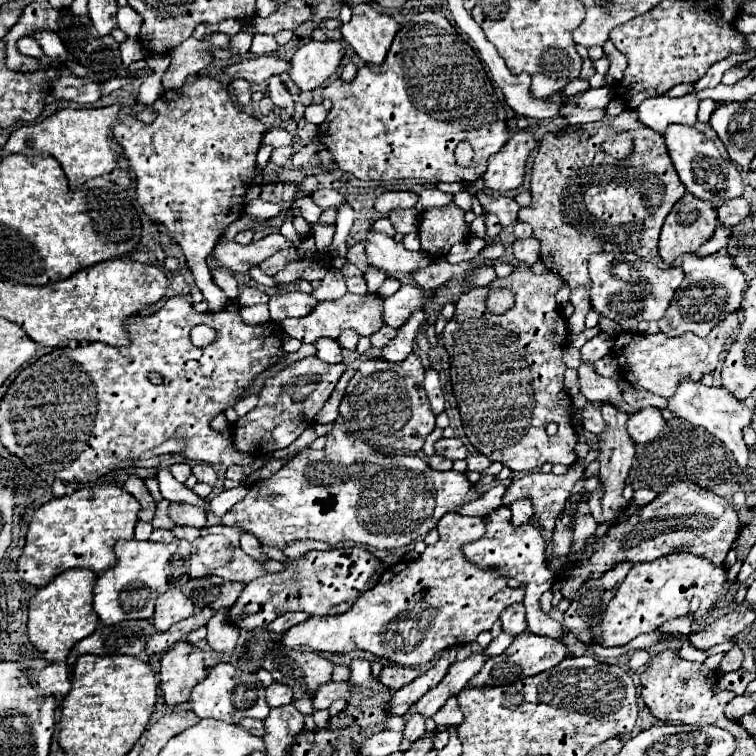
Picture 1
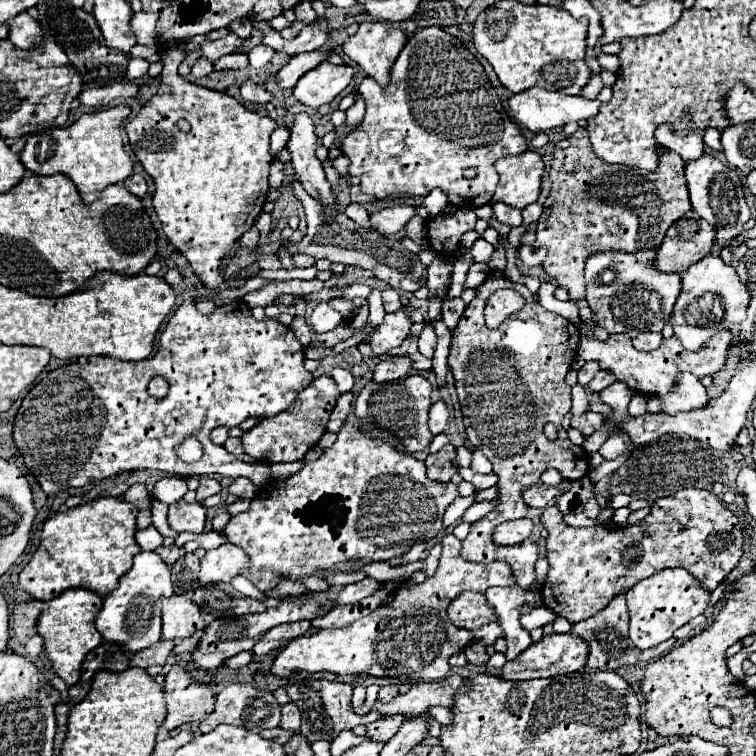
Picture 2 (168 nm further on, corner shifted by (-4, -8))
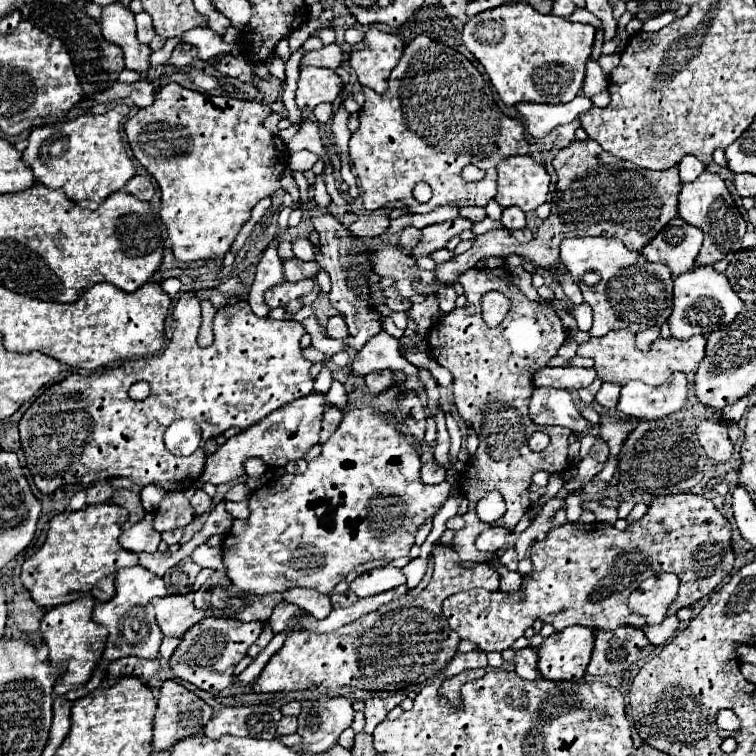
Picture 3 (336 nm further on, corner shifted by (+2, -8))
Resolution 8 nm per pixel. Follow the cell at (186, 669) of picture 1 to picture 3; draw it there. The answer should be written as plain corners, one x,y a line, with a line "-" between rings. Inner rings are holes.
166,680
164,686
160,688
160,698
158,698
158,710
156,710
156,718
154,718
154,740
152,746
154,750
170,750
178,740
186,738
186,736
194,736
198,734
208,720
212,718
214,710
200,700
196,694
188,692
184,686
180,686
174,680

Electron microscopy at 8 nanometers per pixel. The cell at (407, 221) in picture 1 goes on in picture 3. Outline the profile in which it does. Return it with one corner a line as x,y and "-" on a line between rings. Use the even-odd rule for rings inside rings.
408,226
408,228
404,228
404,230
400,232
400,242
398,242
398,246
404,248
404,250
412,250
412,248
416,248
416,244
420,242
420,236
422,236
420,230

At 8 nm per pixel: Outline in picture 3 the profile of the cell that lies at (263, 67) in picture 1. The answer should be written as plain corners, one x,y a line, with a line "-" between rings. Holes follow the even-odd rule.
328,44
316,52
308,52
302,58
302,66
318,66
318,68
332,68
336,70
344,62
344,50
338,44

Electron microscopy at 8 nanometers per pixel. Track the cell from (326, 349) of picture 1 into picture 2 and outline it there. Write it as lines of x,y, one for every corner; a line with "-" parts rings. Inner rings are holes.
334,368
332,370
332,378
336,380
340,392
346,392
346,390
350,392
352,386
354,386
354,378
352,378
350,370
346,370
346,368

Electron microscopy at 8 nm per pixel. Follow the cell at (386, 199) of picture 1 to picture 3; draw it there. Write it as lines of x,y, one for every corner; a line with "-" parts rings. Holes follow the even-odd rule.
370,214
370,216
360,216
354,224
350,224
350,232
358,238
374,238
382,236
388,228
390,220
386,214

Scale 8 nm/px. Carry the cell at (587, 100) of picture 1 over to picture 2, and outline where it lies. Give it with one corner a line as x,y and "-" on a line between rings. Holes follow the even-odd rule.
534,86
534,88
528,88
528,92
510,94
508,106
518,124
526,126
532,132
544,132
556,126
564,126
566,122
572,122
572,120
580,120
580,118
588,120
596,116
600,108
600,100
588,100
584,96
566,96
562,92
550,92
550,90

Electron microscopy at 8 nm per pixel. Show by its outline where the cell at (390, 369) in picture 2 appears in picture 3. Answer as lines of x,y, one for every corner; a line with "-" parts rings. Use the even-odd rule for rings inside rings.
386,370
386,372
374,372
374,374
366,376
364,380
366,380
366,386
368,386
370,394
376,396
378,392
384,392
386,388
390,388
394,384
394,380
390,380
390,376
392,376
390,370

